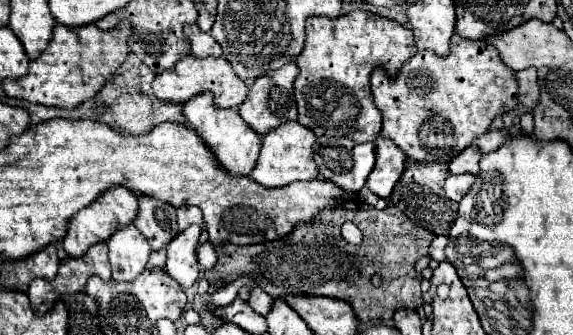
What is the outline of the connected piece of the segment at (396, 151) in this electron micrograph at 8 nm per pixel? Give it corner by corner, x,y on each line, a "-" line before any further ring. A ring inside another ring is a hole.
377,136
375,146
377,146
377,162
367,178
367,188
377,196
387,198
395,182
401,178
401,170
407,158
405,154
401,154
401,148
395,142
389,142
387,138

